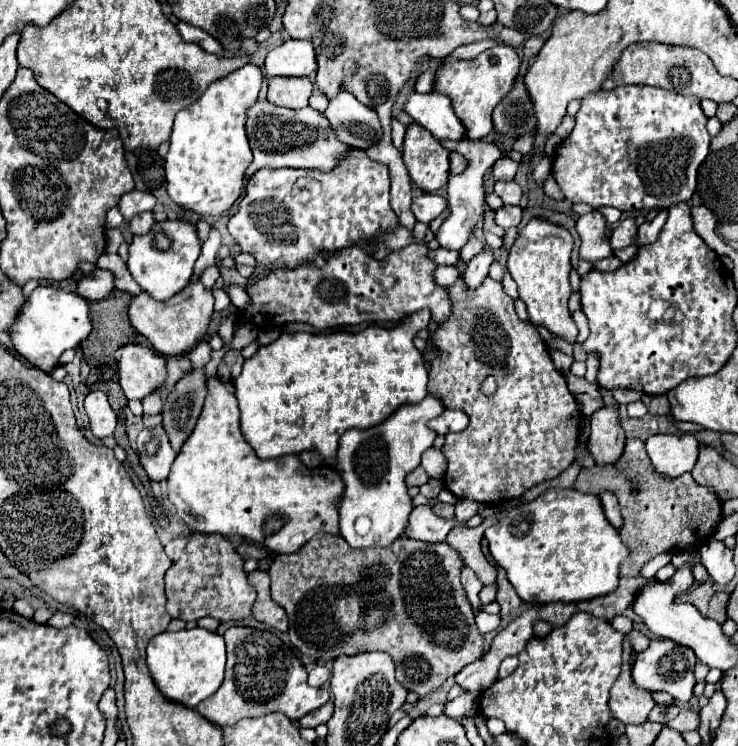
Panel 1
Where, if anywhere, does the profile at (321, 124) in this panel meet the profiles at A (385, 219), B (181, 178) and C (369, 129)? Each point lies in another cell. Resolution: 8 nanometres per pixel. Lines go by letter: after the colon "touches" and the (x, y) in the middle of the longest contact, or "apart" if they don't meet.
A: touches (302, 168)
B: touches (247, 138)
C: touches (338, 134)

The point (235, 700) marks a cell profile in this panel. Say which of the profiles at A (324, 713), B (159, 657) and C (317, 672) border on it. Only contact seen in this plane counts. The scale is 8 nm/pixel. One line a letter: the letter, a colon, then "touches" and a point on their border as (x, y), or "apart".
A: touches (313, 709)
B: touches (223, 676)
C: touches (309, 684)

